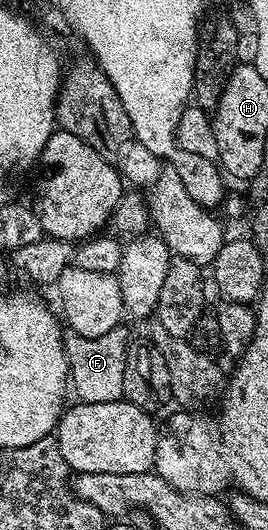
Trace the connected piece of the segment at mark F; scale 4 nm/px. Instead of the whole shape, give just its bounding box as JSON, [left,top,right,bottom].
[62,324,129,404]

